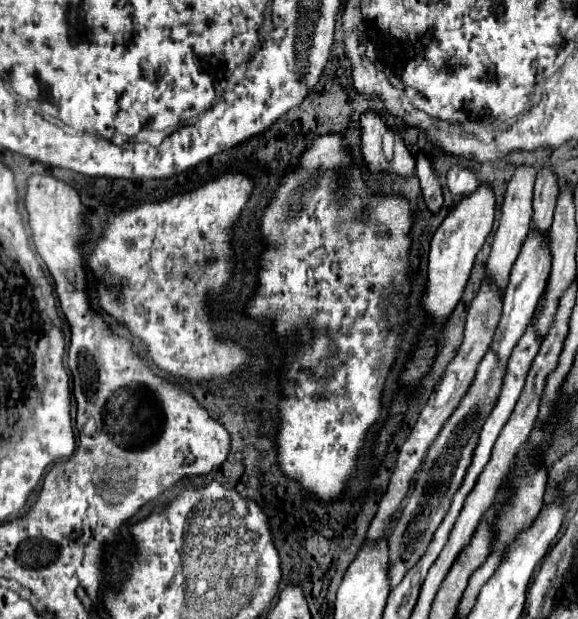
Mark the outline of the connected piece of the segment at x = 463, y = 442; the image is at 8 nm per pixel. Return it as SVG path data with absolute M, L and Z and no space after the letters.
M531 229L513 265L511 279L509 279L509 285L503 297L501 319L493 335L493 341L489 345L489 351L481 359L477 373L467 393L463 395L461 403L457 405L453 415L445 421L437 439L429 447L425 461L421 465L421 471L417 473L415 487L411 495L407 497L401 517L389 535L389 571L387 571L389 589L395 589L395 585L399 585L403 575L423 557L423 551L427 551L435 529L443 521L443 515L447 515L447 507L451 505L451 495L455 495L455 491L459 489L459 483L463 483L463 475L467 473L467 463L471 463L471 451L475 451L475 443L479 441L479 427L483 427L487 415L491 413L499 397L503 375L507 369L507 359L511 357L515 343L523 337L523 331L533 319L537 303L545 291L549 271L551 271L549 237L545 237L543 241L543 237Z

